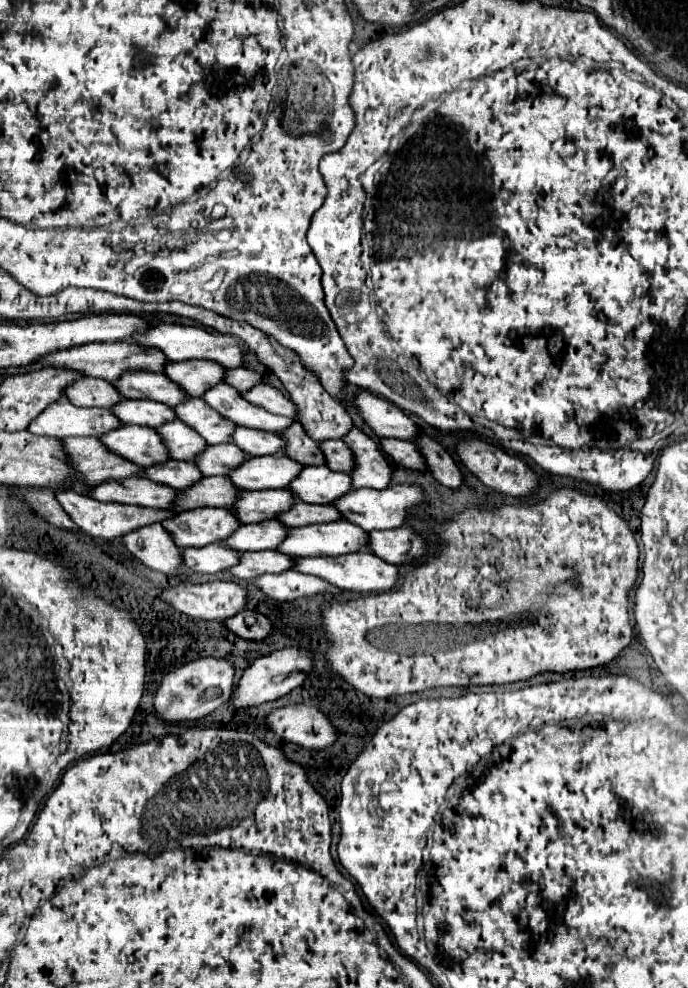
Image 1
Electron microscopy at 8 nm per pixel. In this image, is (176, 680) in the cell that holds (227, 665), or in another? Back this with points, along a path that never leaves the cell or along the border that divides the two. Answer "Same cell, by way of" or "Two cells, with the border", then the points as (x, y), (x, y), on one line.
Same cell, by way of (179, 678)

